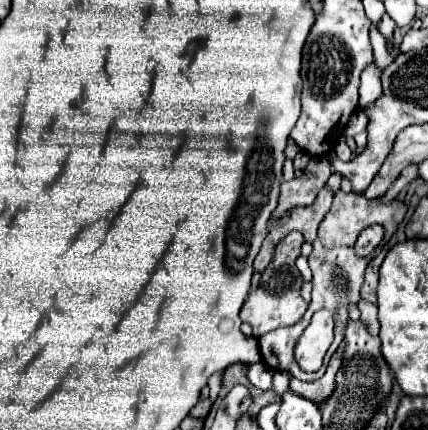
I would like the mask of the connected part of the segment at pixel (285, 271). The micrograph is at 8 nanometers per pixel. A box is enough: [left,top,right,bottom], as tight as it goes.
[241,231,307,339]

